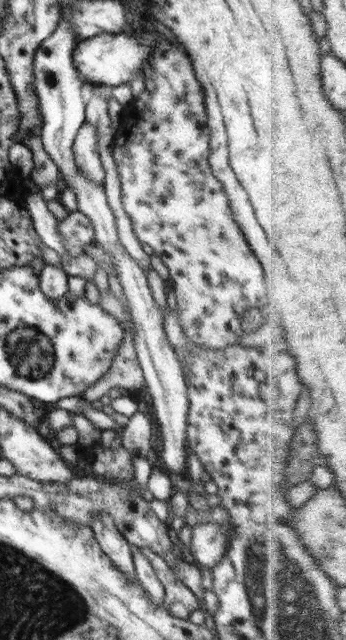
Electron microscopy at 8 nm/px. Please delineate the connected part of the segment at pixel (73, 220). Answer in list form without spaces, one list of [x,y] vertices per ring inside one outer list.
[[[78,210],[70,212],[66,218],[58,221],[58,231],[60,235],[64,235],[62,239],[64,239],[66,251],[72,255],[74,261],[81,260],[83,257],[84,245],[95,241],[92,221]]]

